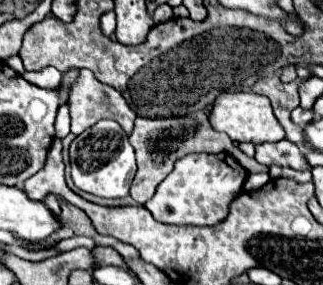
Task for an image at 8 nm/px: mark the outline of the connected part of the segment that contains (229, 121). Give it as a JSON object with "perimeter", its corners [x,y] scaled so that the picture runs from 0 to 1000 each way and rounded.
{"perimeter":[[[700,323],[675,337],[650,393],[650,435],[663,456],[706,470],[724,498],[811,505],[811,498],[867,498],[885,484],[879,449],[867,442],[867,428],[842,393],[836,351],[824,337],[780,323]]]}

